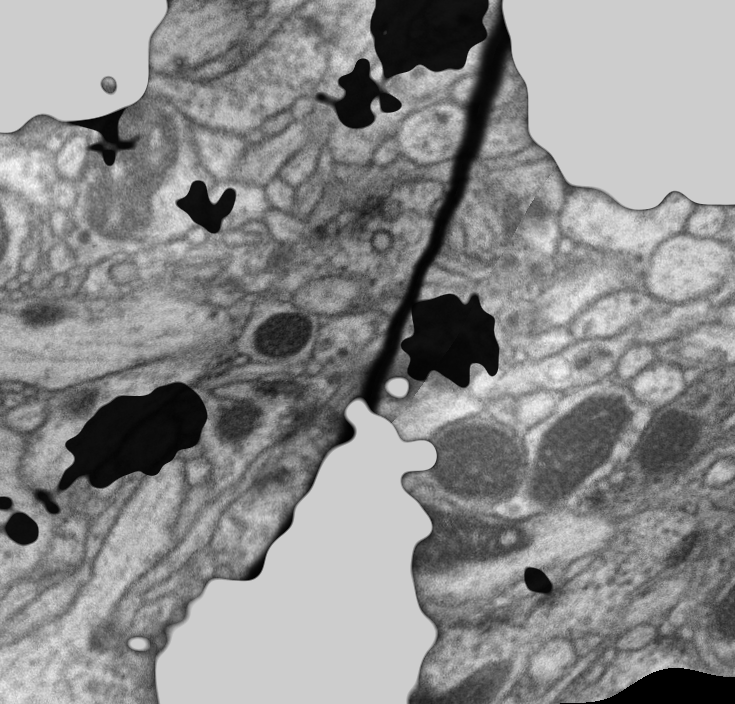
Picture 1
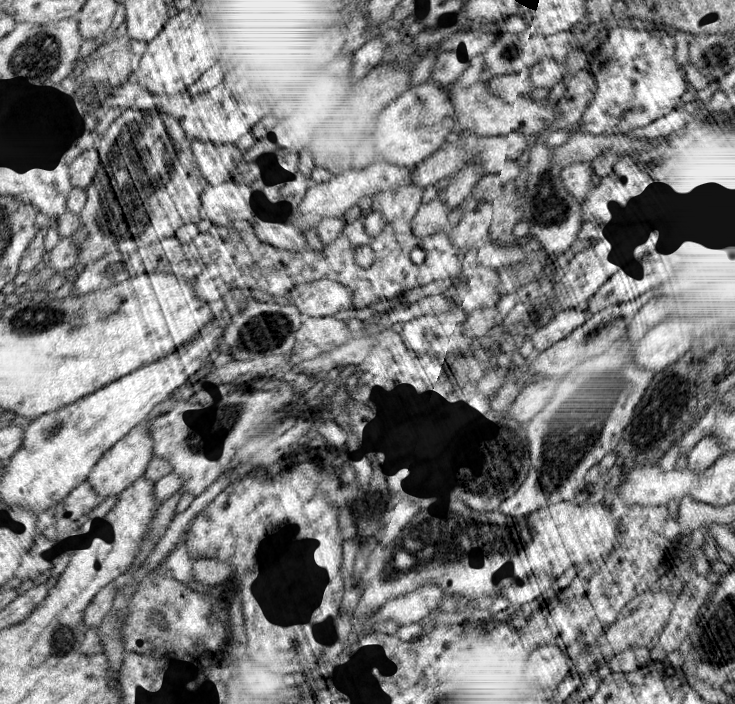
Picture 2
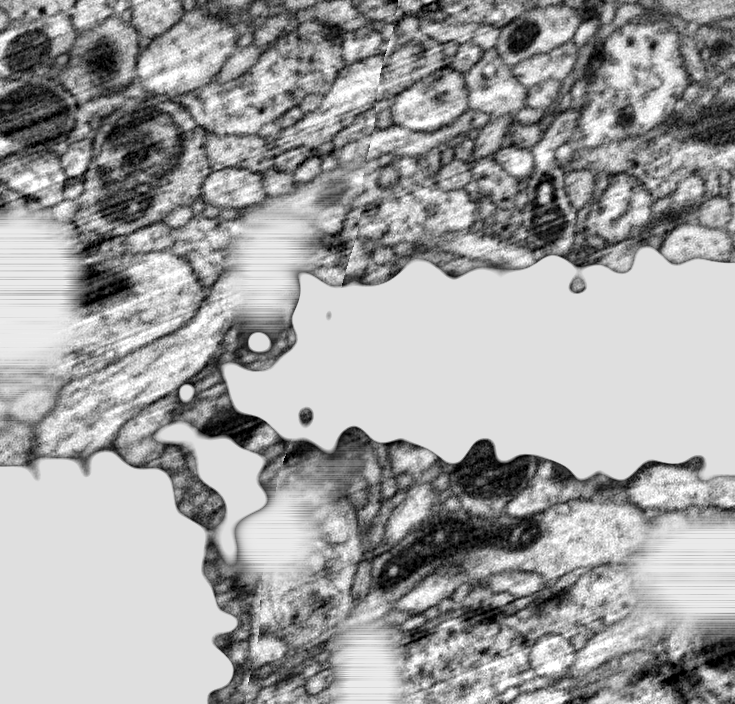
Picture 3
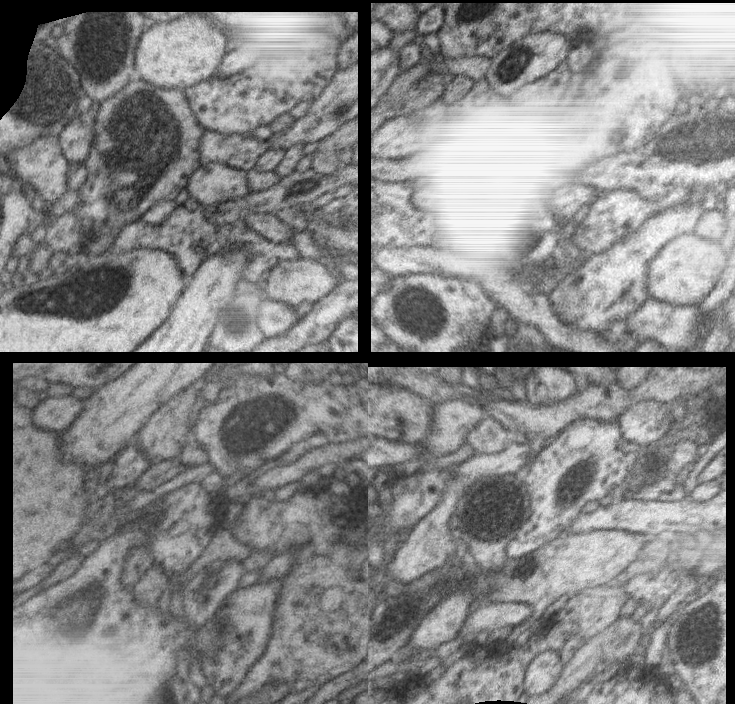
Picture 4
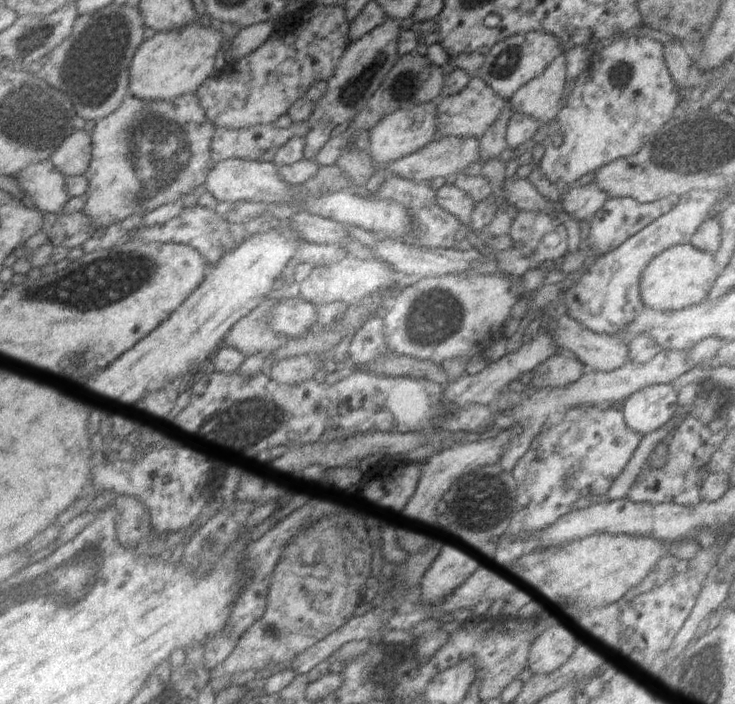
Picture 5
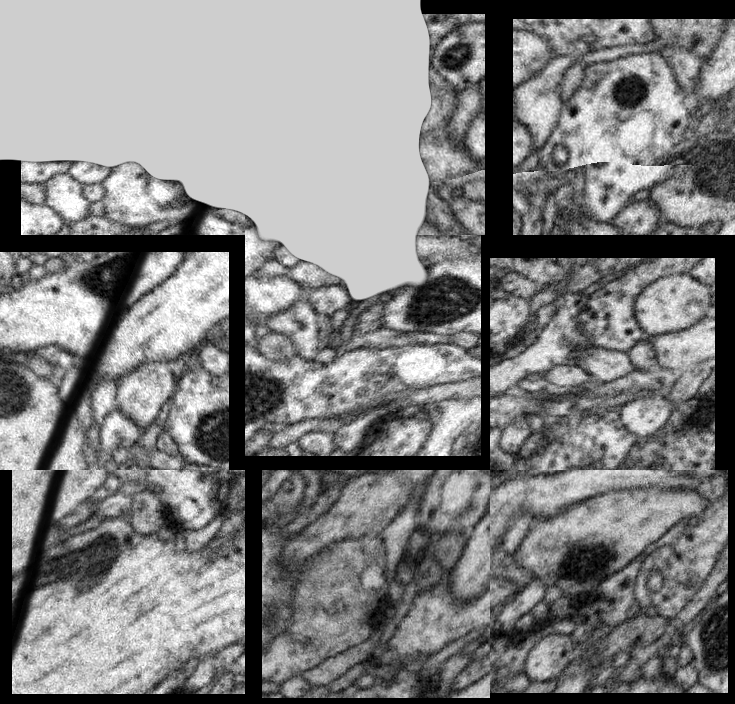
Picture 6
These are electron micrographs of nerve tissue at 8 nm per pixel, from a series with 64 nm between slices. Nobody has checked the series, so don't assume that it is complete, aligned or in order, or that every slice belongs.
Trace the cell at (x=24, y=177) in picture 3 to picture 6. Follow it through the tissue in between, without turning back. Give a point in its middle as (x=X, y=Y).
(x=65, y=194)

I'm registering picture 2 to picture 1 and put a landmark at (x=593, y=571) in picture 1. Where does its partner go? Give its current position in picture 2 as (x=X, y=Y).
(x=588, y=578)

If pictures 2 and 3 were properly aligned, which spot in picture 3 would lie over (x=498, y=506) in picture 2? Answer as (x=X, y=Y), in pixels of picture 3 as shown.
(x=501, y=506)

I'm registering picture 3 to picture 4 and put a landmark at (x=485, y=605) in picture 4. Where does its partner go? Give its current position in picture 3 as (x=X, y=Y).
(x=485, y=569)

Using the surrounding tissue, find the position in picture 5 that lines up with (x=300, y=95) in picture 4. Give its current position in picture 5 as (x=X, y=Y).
(x=309, y=78)

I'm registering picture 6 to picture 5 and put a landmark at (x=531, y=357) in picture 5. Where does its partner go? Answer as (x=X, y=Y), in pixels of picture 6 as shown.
(x=535, y=360)

